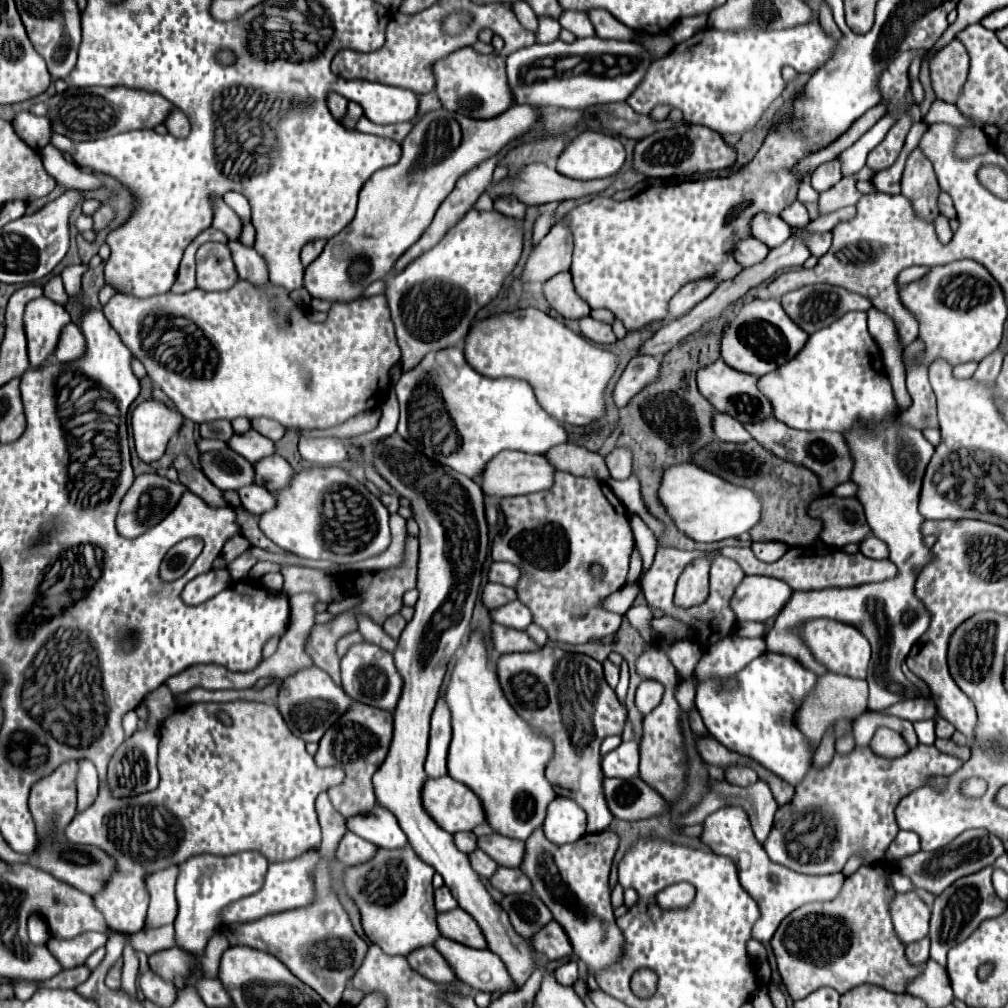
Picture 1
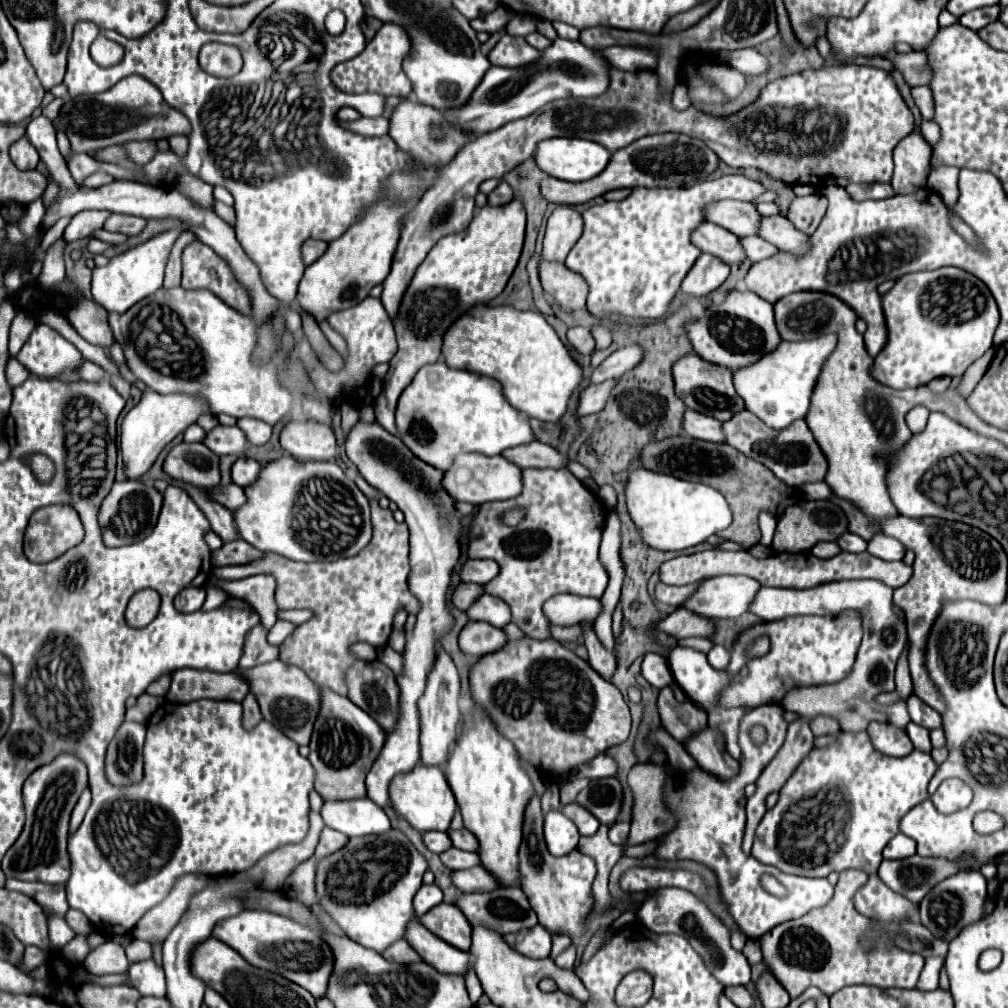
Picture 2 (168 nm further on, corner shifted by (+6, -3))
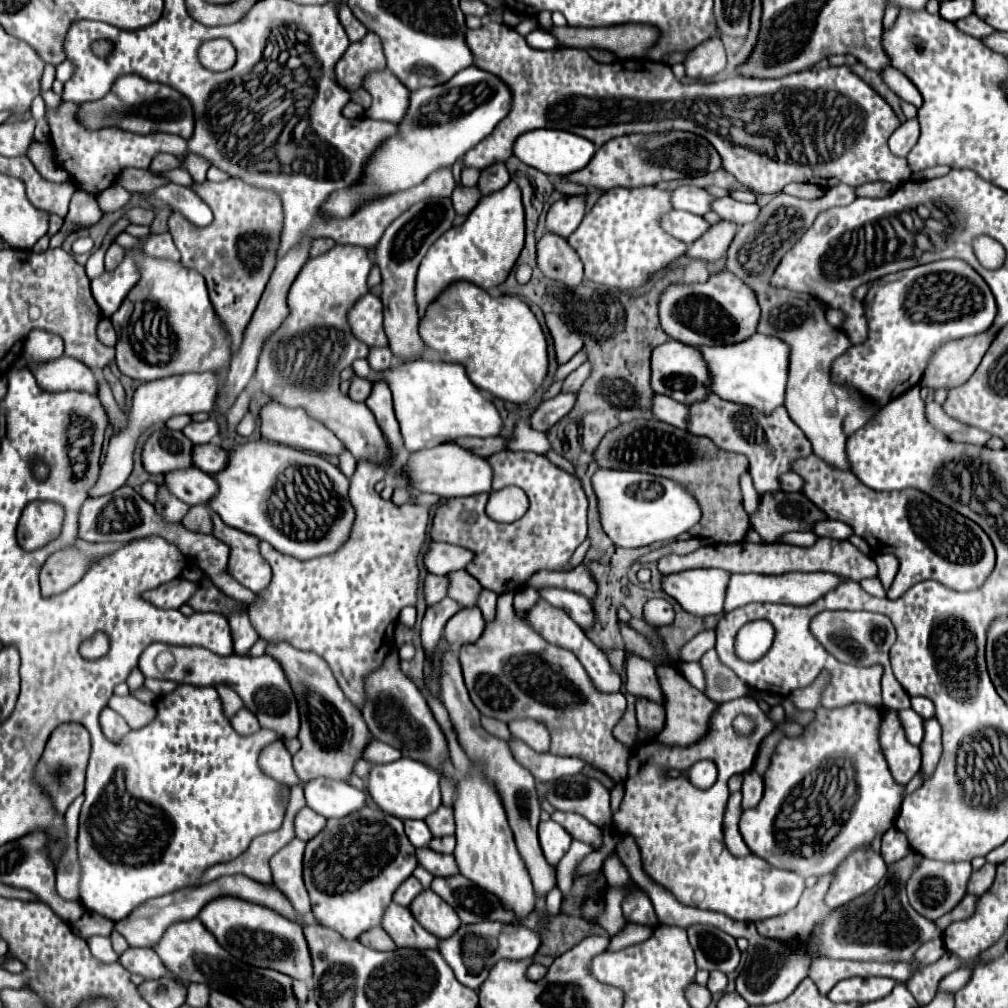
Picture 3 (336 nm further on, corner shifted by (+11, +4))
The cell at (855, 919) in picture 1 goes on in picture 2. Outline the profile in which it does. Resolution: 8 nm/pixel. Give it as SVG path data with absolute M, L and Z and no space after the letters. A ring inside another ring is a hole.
M846 870L840 874L832 900L802 918L778 924L762 936L760 946L764 964L774 972L772 976L786 988L790 998L798 998L806 988L818 986L832 996L850 984L870 984L882 990L888 988L916 988L918 976L924 968L924 958L894 946L886 930L878 928L870 918L854 908L854 894L868 882L866 872ZM862 938L876 942L872 948L862 946Z

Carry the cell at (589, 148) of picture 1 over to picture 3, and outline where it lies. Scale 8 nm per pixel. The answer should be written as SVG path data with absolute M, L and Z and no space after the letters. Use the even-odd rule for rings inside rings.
M533 129L531 133L523 133L513 143L513 155L523 161L529 167L539 169L545 175L551 177L565 177L579 169L583 169L591 157L595 155L595 145L587 141L585 137L579 137L569 131L557 131L557 129Z

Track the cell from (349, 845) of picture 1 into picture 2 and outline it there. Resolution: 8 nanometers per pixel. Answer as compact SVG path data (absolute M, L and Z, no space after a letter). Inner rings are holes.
M324 828L314 856L318 860L322 860L322 858L326 858L326 856L330 856L330 854L334 854L338 850L342 850L346 846L346 842L348 842L348 838L342 832L336 832L332 828Z

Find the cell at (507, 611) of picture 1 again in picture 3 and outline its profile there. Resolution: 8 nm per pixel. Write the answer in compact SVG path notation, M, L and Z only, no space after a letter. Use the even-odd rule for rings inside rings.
M465 569L449 573L447 597L455 599L461 607L473 607L477 603L479 591L481 591L481 585Z

